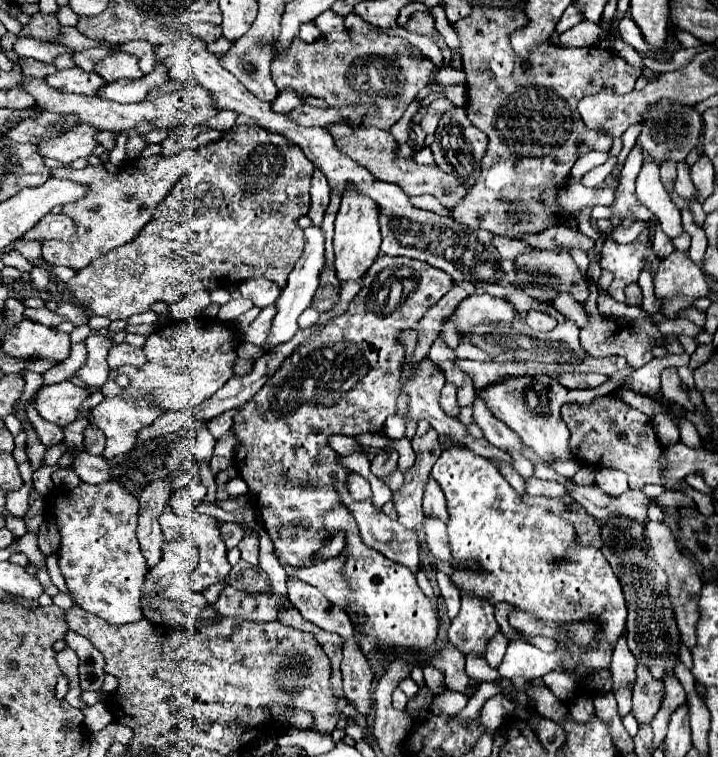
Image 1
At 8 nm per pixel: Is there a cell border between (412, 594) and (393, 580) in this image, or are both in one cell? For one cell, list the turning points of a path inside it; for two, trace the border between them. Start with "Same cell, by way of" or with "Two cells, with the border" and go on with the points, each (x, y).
Same cell, by way of (404, 602)

